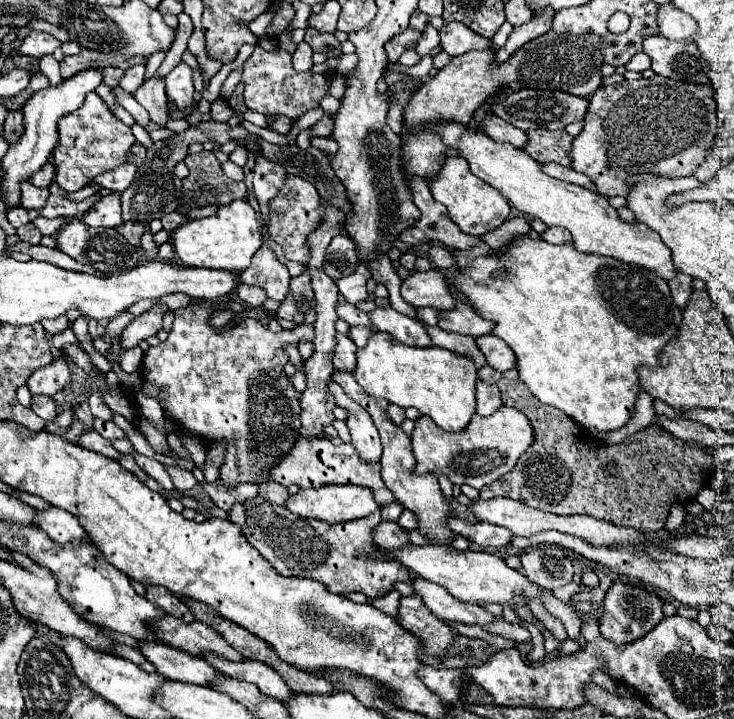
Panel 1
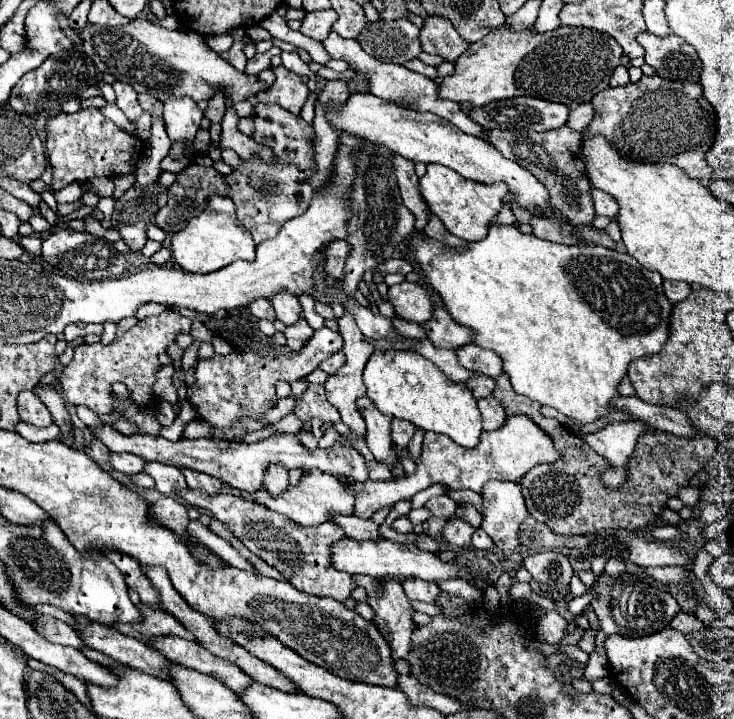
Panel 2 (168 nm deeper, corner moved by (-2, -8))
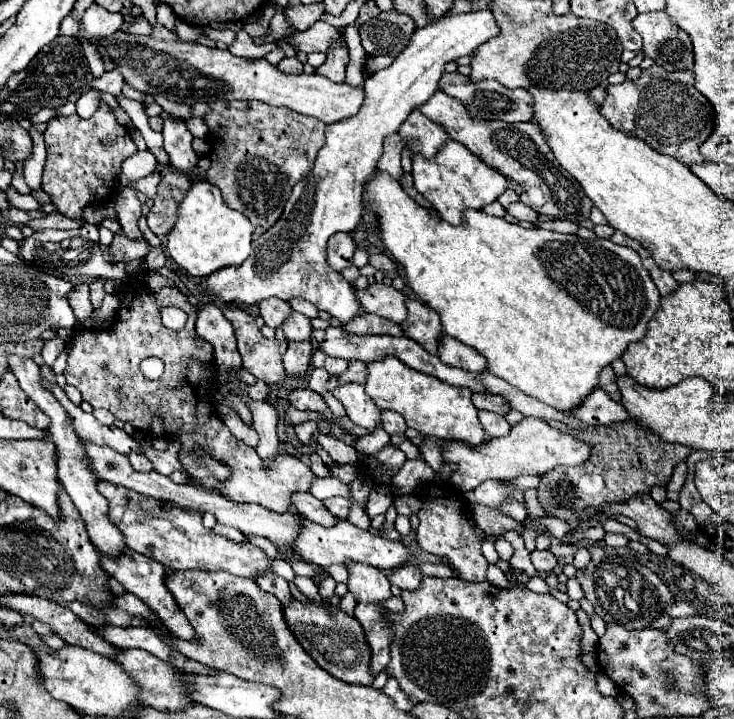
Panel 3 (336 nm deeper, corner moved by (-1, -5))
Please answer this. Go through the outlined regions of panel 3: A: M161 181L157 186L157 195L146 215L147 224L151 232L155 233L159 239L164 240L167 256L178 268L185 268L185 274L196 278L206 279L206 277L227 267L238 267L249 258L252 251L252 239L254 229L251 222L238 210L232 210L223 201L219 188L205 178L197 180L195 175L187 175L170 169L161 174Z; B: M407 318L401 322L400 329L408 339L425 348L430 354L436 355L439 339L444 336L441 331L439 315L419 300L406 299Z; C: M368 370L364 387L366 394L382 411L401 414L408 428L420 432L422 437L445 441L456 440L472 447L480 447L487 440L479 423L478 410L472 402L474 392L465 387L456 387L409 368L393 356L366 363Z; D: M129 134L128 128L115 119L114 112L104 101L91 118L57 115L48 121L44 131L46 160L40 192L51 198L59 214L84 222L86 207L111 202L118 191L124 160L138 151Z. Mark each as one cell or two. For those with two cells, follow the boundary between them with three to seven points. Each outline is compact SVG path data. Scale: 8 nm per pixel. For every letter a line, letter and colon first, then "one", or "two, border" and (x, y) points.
A: two, border (193, 175), (188, 189), (178, 204), (175, 223), (164, 240)
B: one
C: one
D: one

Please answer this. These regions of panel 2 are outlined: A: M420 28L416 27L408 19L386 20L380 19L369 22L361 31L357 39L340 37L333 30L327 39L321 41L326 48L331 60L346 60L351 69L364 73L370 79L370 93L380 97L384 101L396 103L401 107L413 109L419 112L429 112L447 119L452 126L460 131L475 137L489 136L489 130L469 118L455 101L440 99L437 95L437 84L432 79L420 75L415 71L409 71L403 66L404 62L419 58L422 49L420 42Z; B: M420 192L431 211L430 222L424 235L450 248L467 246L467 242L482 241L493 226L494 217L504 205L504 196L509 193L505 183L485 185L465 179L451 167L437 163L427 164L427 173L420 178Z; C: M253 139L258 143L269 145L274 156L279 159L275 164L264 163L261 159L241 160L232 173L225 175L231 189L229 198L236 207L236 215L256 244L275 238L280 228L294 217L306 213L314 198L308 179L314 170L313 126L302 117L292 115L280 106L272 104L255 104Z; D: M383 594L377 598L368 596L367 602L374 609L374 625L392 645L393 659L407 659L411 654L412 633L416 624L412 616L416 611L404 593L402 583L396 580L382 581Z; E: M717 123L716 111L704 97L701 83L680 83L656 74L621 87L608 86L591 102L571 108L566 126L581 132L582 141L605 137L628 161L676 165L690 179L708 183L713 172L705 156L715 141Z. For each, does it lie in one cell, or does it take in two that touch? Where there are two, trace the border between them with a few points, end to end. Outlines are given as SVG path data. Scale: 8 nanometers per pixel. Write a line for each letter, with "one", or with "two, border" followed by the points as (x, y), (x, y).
A: two, border (357, 39), (357, 42), (371, 56), (385, 62), (402, 65)
B: two, border (431, 214), (435, 215), (453, 235), (467, 241)
C: one
D: one
E: two, border (591, 102), (593, 118), (582, 132)

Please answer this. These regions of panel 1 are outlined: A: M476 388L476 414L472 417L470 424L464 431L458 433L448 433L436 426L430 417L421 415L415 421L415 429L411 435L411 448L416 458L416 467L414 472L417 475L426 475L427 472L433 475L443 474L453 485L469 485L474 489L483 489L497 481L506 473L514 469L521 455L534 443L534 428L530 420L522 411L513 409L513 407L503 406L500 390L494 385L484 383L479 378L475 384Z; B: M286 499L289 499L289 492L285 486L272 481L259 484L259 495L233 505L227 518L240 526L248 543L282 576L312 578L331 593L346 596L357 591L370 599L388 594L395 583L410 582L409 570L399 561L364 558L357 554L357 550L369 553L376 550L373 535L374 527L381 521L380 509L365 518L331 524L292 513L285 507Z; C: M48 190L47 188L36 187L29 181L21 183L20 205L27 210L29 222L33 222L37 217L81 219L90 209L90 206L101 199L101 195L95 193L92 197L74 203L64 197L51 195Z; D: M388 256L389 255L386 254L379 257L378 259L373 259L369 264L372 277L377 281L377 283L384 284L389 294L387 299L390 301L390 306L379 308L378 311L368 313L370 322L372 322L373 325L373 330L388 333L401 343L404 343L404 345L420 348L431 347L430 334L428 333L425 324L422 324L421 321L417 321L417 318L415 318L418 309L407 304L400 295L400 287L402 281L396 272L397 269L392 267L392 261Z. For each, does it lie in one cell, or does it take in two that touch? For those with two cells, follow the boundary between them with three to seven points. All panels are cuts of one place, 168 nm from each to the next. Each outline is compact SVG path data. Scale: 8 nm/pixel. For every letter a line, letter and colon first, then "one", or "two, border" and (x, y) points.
A: two, border (502, 406), (487, 416), (476, 414)
B: two, border (258, 495), (269, 502), (284, 506)
C: two, border (50, 194), (40, 209), (27, 210)
D: two, border (390, 306), (402, 313), (414, 318)

